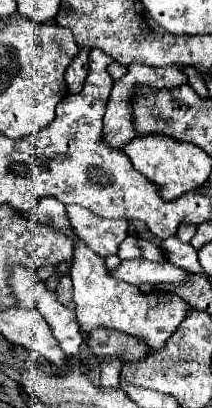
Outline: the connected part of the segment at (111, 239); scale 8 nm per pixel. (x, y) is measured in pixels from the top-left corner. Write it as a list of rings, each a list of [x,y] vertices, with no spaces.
[[[67,206],[67,218],[79,242],[101,258],[117,254],[119,244],[127,238],[127,220],[105,220],[81,206]]]

